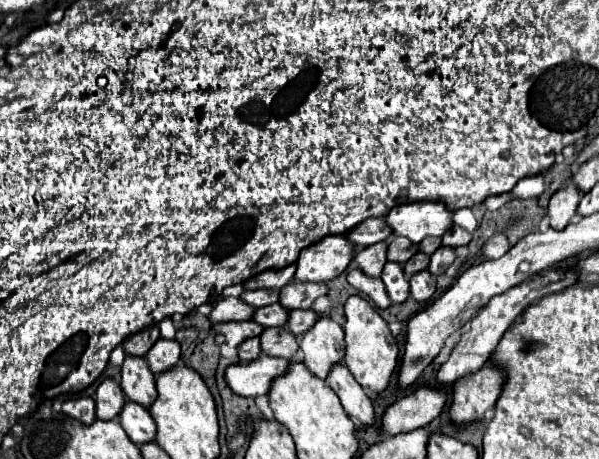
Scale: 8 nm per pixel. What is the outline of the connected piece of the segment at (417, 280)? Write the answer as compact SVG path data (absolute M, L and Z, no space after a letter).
M422 271L422 273L416 273L412 279L410 279L410 293L416 301L428 301L436 291L436 279L430 271Z

